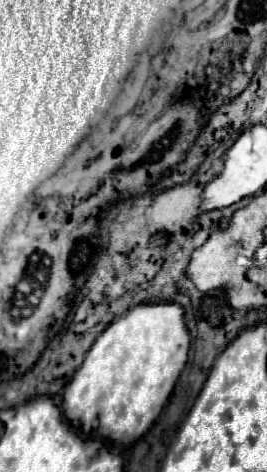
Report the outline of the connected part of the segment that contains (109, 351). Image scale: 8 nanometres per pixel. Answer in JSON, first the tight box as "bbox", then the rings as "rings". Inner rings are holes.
{"bbox":[63,301,191,445],"rings":[[[143,301],[133,305],[125,315],[115,319],[93,343],[83,365],[75,371],[63,393],[63,415],[67,421],[75,421],[83,435],[103,437],[111,443],[129,445],[137,441],[151,423],[159,417],[167,403],[185,363],[189,357],[191,337],[185,327],[185,309],[173,301]]]}

